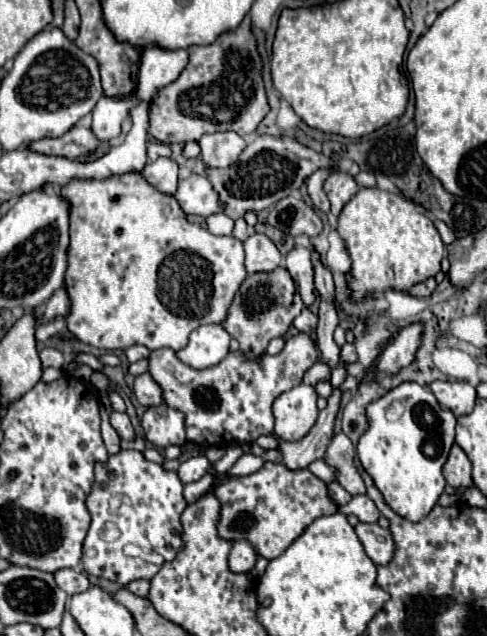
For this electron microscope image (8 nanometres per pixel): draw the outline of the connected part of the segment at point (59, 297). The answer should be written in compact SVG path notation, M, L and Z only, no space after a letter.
M62 287L62 289L58 289L58 291L50 297L50 301L42 307L40 315L36 317L36 325L48 323L48 321L52 321L54 317L68 317L68 313L70 313L70 299L68 299L66 289Z

